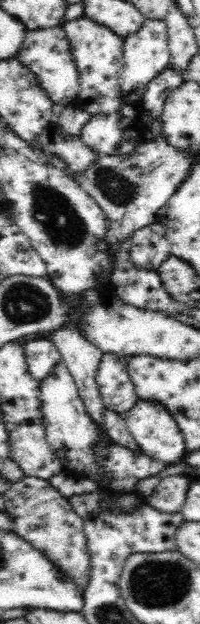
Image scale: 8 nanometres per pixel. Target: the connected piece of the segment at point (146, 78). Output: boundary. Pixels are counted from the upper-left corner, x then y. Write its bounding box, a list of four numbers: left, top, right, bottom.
[120,19,172,104]

